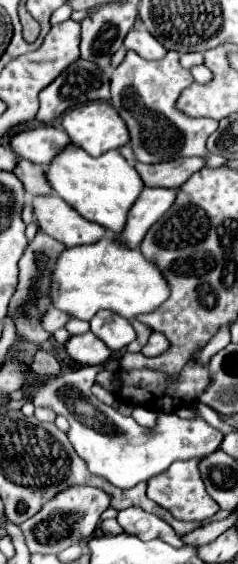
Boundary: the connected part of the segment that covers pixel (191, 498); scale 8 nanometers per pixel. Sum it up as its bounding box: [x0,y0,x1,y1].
[148,457,218,521]

